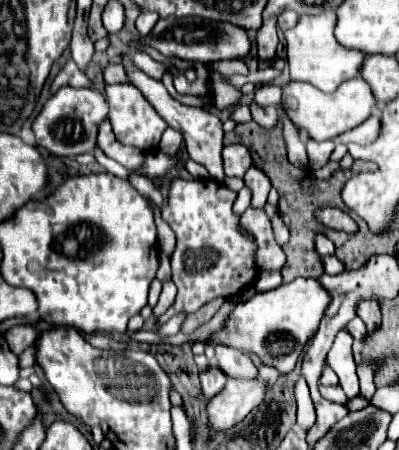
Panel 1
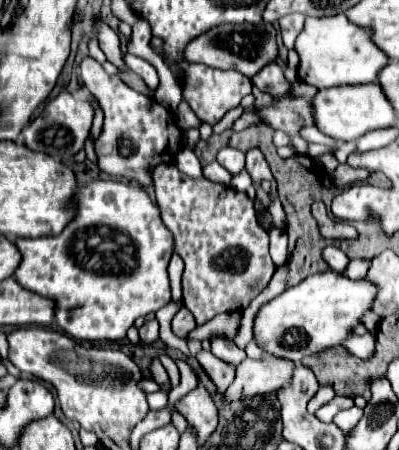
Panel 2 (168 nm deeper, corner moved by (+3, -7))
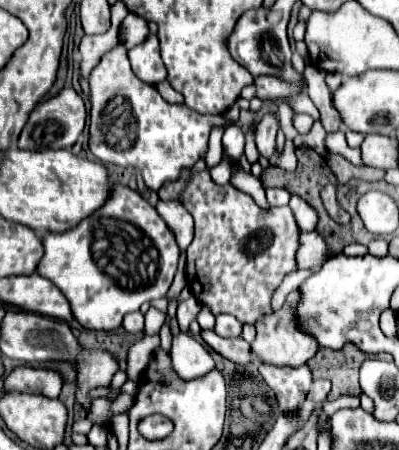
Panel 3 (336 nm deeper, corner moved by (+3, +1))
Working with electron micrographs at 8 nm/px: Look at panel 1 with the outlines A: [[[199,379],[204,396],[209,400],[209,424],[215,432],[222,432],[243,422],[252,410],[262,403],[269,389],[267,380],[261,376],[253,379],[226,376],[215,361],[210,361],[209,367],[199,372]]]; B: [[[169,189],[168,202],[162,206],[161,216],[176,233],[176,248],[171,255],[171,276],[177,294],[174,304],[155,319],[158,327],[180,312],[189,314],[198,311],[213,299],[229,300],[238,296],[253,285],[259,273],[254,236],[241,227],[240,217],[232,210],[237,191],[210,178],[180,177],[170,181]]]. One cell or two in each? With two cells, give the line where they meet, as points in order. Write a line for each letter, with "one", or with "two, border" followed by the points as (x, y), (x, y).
A: two, border (228, 376), (219, 391), (208, 399)
B: one

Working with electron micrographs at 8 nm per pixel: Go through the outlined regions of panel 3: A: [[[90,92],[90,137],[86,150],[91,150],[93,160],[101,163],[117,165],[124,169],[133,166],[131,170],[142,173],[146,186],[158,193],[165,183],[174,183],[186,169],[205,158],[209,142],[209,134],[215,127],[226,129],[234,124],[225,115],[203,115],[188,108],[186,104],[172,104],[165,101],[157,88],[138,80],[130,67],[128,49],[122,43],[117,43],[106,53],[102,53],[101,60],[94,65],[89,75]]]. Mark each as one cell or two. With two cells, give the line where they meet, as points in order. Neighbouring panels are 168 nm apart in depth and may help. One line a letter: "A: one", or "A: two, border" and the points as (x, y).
A: one

